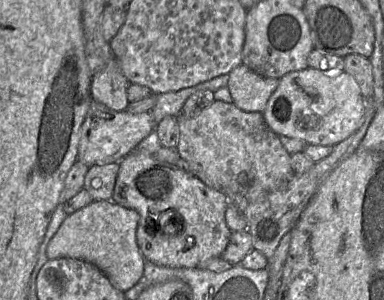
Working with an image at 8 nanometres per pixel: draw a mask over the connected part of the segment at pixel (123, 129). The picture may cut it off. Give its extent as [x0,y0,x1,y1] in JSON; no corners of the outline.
[78,99,156,167]

